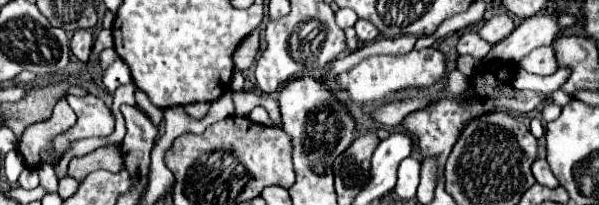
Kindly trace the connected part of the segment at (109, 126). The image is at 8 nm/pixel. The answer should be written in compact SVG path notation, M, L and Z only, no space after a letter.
M70 96L68 98L70 108L76 112L78 122L64 134L54 138L54 154L60 158L68 144L76 138L88 138L88 136L108 136L114 132L114 114L110 108L96 96Z

